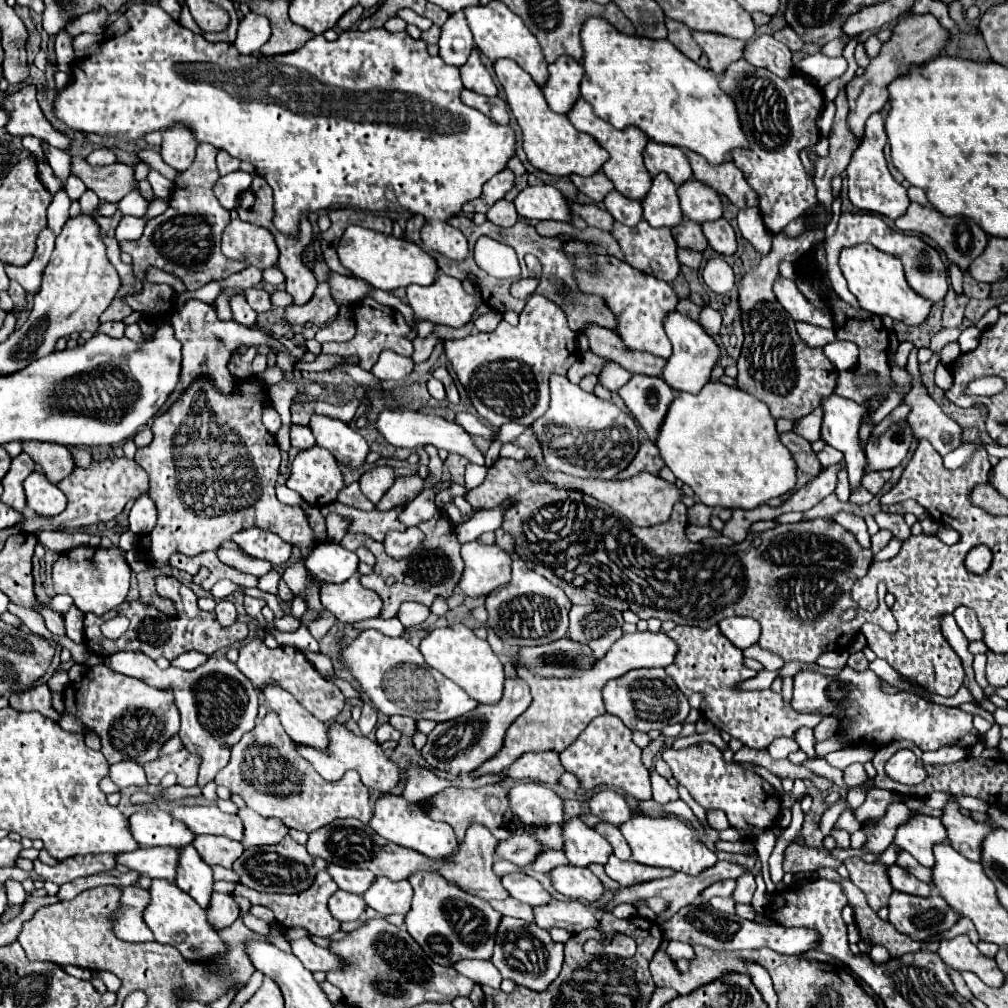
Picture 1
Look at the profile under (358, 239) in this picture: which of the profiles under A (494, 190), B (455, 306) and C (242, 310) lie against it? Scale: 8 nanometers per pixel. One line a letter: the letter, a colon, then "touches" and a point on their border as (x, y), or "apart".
A: apart
B: touches (423, 285)
C: apart

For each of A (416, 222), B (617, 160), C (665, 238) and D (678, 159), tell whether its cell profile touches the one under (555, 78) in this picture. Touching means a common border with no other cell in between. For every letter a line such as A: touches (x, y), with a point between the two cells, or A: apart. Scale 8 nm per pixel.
A: apart
B: touches (572, 104)
C: apart
D: apart

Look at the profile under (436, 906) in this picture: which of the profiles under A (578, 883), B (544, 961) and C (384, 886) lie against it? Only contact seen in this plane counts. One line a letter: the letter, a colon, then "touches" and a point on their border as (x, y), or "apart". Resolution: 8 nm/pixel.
A: apart
B: touches (495, 937)
C: touches (412, 895)

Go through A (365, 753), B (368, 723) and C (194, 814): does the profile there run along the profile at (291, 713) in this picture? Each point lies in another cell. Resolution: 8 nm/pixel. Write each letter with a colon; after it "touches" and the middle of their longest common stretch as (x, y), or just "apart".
A: touches (315, 747)
B: apart
C: apart

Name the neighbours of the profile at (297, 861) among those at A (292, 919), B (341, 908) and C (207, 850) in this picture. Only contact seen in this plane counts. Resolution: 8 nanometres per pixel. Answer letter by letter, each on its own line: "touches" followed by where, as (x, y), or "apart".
A: touches (279, 892)
B: apart
C: touches (237, 858)

